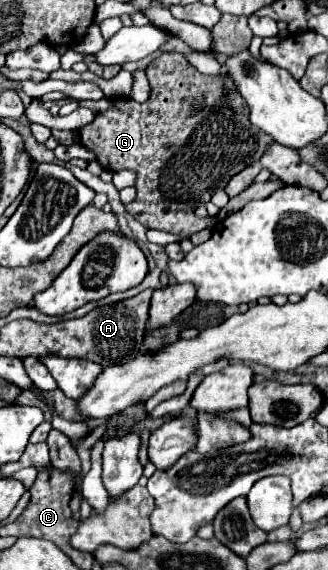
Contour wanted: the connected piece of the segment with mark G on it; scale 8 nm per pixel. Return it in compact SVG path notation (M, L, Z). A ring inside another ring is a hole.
M165 52L147 66L147 78L153 88L147 102L139 104L127 96L113 98L113 106L107 112L99 112L93 122L79 128L79 140L85 148L95 152L103 170L137 172L137 196L131 204L125 206L135 220L147 228L157 228L189 238L199 230L215 226L215 220L197 218L195 208L207 204L215 190L225 188L227 182L243 168L259 162L259 158L273 144L273 138L267 132L251 126L249 106L241 98L231 76L225 72L219 76L207 76L195 70L183 54Z

